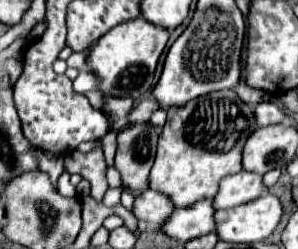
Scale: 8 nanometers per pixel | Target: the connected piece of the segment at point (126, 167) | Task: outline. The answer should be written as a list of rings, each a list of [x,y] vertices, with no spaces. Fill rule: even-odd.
[[[131,124],[129,130],[117,134],[115,168],[121,174],[121,186],[133,194],[149,190],[149,172],[157,146],[157,130],[149,124]]]

